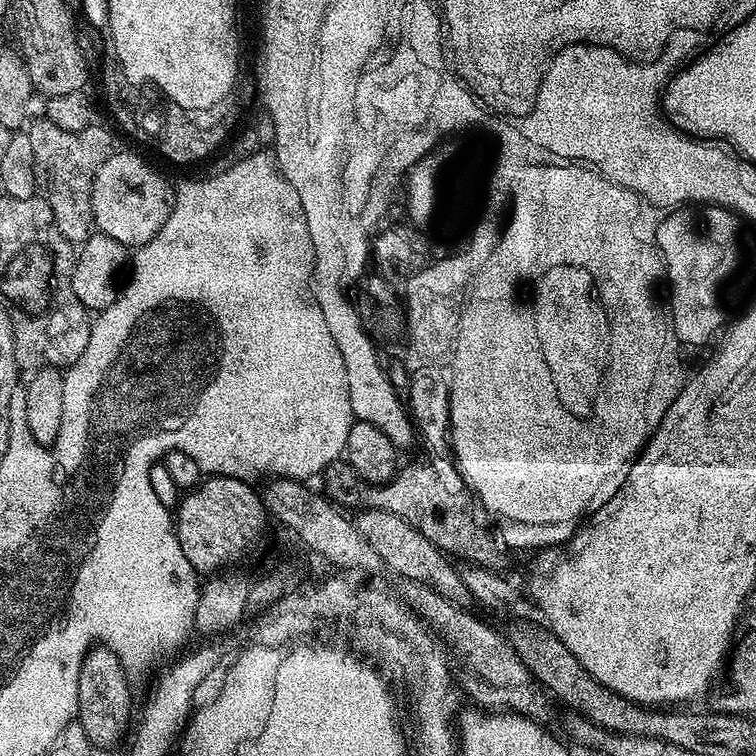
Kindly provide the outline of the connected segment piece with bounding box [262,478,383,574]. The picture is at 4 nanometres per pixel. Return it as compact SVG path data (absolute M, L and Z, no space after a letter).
M272 478L262 488L262 495L268 499L268 505L272 506L270 512L276 512L284 522L288 522L292 528L296 528L312 546L322 550L326 556L330 556L336 562L354 564L357 572L376 572L383 569L381 559L370 547L366 538L358 538L358 534L340 520L330 508L326 508L326 502L322 502L322 494L319 491L311 492L307 483L287 478Z

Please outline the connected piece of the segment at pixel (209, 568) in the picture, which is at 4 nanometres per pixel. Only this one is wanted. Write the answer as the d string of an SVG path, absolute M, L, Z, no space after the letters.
M209 475L201 479L200 483L191 491L185 491L180 497L180 503L174 509L174 523L176 537L182 546L182 554L193 566L197 573L216 574L221 571L223 564L235 565L242 558L242 549L247 540L252 540L252 531L260 529L262 514L254 501L261 495L257 489L246 480L239 480L233 476Z

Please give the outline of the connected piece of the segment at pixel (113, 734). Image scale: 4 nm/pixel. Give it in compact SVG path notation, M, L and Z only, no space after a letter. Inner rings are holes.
M97 643L89 648L82 658L78 674L76 720L86 730L86 738L90 738L93 749L112 748L124 735L129 735L134 708L132 712L132 692L128 689L128 680L124 675L124 665L120 663L114 650L110 650L104 644Z

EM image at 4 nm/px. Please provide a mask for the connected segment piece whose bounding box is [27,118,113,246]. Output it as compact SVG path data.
M37 118L31 121L27 133L31 145L34 146L36 166L39 175L42 177L42 192L54 214L56 229L60 231L62 238L66 238L73 246L86 243L88 237L94 231L92 223L92 183L96 177L96 169L110 155L110 149L113 147L113 145L111 146L111 134L106 129L99 128L99 126L93 126L81 132L58 130L58 126L54 126L54 122L50 122L47 118Z

